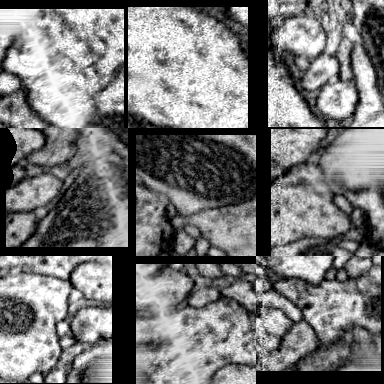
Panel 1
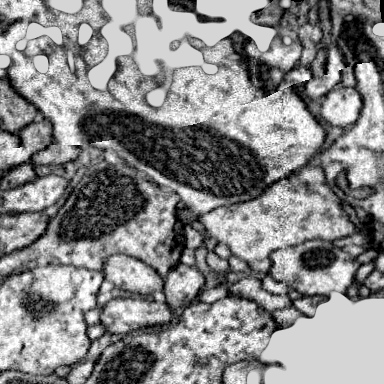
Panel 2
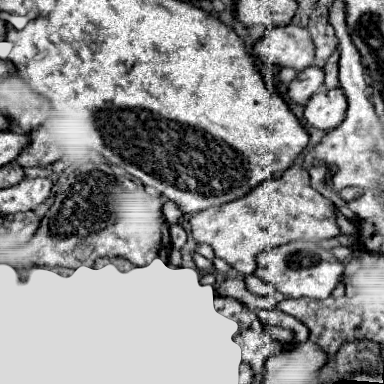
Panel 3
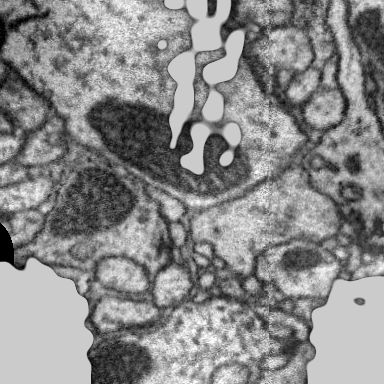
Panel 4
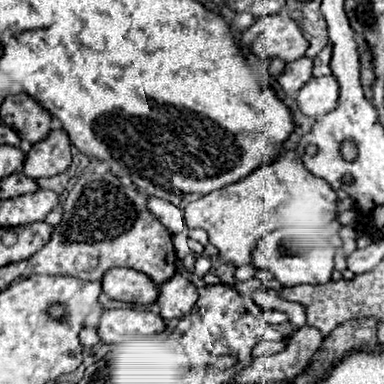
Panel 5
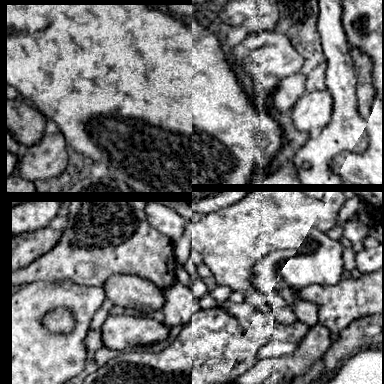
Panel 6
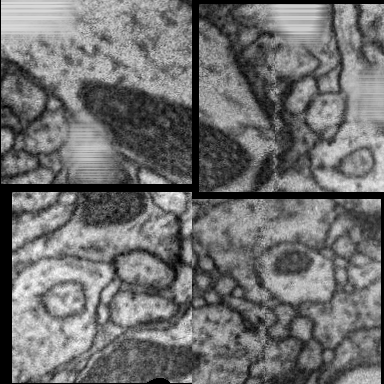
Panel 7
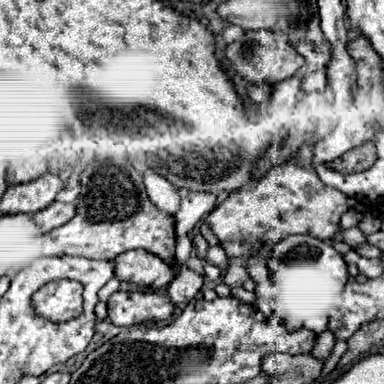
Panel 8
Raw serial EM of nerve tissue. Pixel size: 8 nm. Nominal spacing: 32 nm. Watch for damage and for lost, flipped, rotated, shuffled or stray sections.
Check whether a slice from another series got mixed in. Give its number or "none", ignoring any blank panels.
none

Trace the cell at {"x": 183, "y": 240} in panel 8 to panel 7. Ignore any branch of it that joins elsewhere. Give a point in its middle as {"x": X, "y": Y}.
{"x": 188, "y": 250}

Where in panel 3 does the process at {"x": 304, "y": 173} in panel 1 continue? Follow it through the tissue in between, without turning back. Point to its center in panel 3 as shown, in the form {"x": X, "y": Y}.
{"x": 286, "y": 208}

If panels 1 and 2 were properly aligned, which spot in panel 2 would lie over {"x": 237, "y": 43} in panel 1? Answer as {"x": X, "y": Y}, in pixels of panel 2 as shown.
{"x": 234, "y": 45}

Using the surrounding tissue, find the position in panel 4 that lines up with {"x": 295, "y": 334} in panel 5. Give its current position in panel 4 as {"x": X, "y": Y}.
{"x": 299, "y": 347}

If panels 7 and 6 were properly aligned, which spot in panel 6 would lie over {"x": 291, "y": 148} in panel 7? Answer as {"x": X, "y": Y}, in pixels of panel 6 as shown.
{"x": 276, "y": 148}

